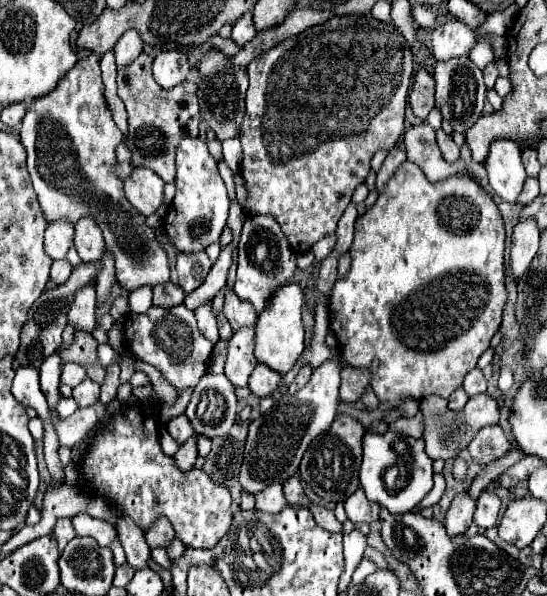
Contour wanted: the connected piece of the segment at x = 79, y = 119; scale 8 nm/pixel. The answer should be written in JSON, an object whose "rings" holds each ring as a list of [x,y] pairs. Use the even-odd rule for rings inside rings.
{"rings":[[[90,53],[88,57],[80,59],[72,73],[58,81],[54,93],[50,97],[42,97],[42,101],[32,101],[30,109],[26,111],[20,127],[20,141],[28,153],[28,171],[32,177],[34,191],[38,195],[40,207],[48,219],[48,223],[66,219],[76,223],[82,217],[94,215],[102,227],[106,247],[114,253],[116,261],[116,281],[126,291],[134,291],[144,285],[158,285],[170,281],[168,275],[168,259],[160,243],[156,241],[154,231],[144,223],[140,213],[134,213],[130,203],[124,197],[122,181],[114,177],[112,167],[116,163],[116,145],[122,141],[122,133],[118,131],[108,105],[104,101],[104,85],[100,79],[100,57]]]}

